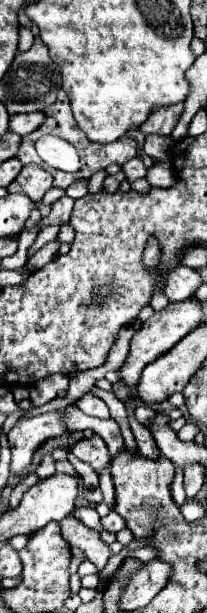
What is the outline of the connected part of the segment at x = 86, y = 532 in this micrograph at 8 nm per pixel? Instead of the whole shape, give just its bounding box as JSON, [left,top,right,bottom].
[59,515,107,571]

